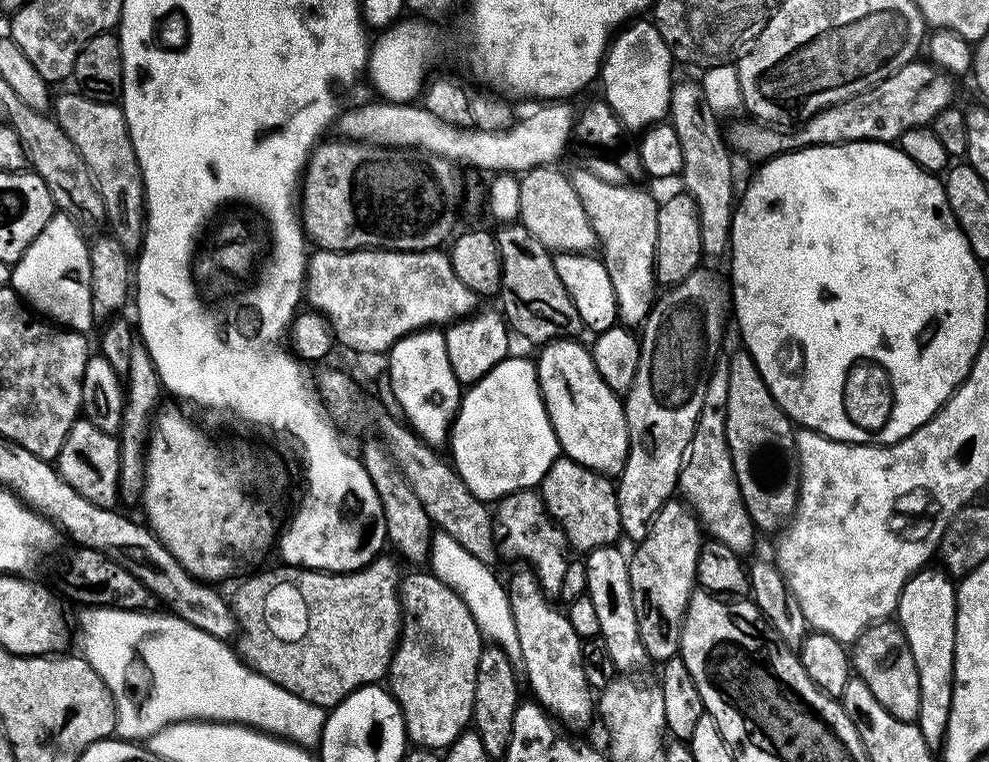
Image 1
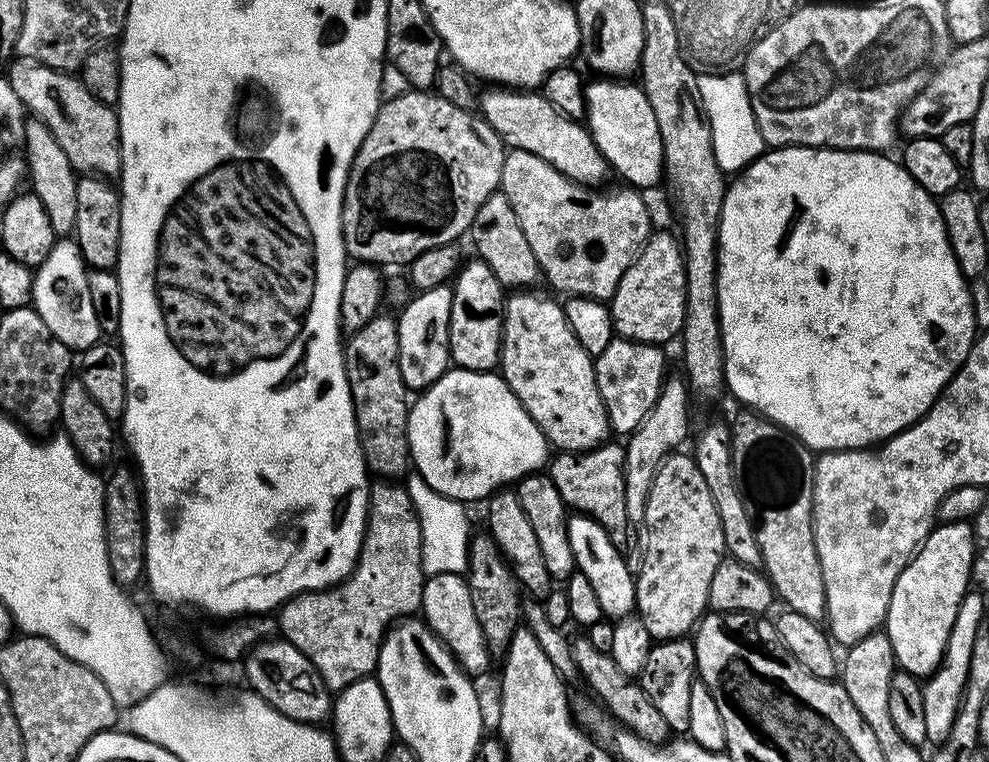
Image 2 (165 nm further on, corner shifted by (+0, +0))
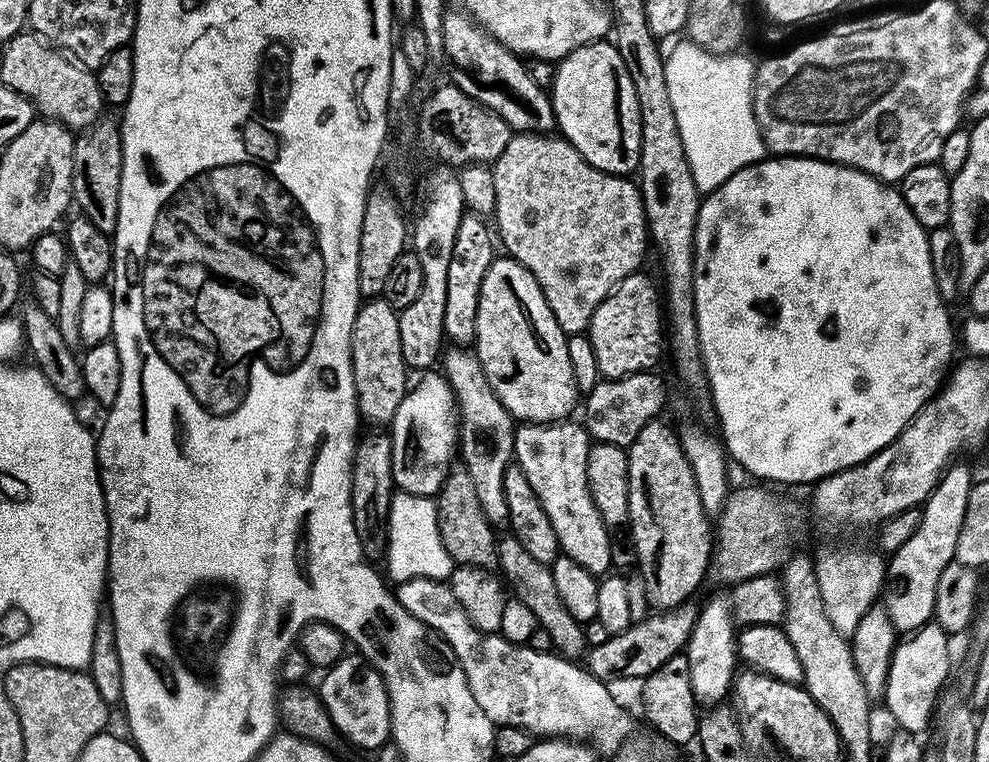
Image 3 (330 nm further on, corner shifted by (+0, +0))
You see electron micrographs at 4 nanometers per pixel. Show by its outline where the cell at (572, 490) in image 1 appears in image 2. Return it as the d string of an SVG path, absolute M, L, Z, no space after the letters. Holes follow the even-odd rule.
M605 442L598 448L587 452L560 452L551 457L547 465L547 475L552 477L552 484L558 490L560 500L576 508L577 513L597 520L608 532L615 548L624 550L630 537L630 521L626 510L624 493L624 458L625 449L613 442Z

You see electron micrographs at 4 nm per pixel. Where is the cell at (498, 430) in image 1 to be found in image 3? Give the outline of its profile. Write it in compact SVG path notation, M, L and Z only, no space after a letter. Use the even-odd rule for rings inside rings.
M424 374L420 385L405 393L388 433L392 437L392 468L395 487L412 495L433 497L444 485L451 466L450 458L458 448L458 416L454 411L452 388L443 375Z

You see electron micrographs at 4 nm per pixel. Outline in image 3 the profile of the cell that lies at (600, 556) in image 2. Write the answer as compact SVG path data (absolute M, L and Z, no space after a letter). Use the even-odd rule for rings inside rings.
M527 422L521 423L519 427L515 429L516 433L516 451L514 453L515 463L522 470L522 474L526 474L526 482L530 482L530 486L534 490L534 494L537 498L540 499L540 506L543 508L544 513L548 515L548 522L552 525L554 534L556 535L556 542L559 548L559 551L563 555L569 556L574 562L578 562L586 570L590 570L592 575L600 578L609 571L608 568L612 564L612 540L608 535L610 535L610 529L607 524L605 524L604 519L598 514L598 510L594 506L592 501L592 495L588 492L588 479L586 478L586 462L588 461L588 450L590 447L590 437L584 427L583 423L576 422L553 422L550 424L530 424Z

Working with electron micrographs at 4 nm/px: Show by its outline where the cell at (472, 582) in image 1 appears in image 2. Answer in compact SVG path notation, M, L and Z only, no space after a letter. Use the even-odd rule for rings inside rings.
M417 472L407 475L404 486L413 502L421 526L421 560L427 575L440 571L463 575L468 567L470 531L465 508L459 501L438 494Z

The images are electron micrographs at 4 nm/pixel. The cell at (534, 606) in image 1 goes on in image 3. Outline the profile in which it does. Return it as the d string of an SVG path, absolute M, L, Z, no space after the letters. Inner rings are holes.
M452 346L449 349L442 356L442 375L452 388L454 408L458 413L458 452L464 455L462 468L474 482L485 518L491 525L499 526L509 519L504 474L513 463L516 451L514 418L494 394L479 355L464 346Z

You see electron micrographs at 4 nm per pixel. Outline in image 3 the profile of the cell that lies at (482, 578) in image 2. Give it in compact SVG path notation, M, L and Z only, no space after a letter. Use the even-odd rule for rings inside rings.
M463 470L451 471L437 498L439 533L444 546L457 565L479 566L493 569L499 565L498 538L494 536L495 529L485 518L478 494L475 493L474 482L468 472Z

